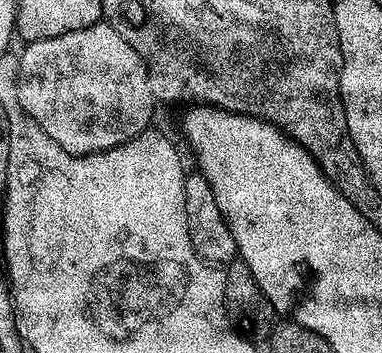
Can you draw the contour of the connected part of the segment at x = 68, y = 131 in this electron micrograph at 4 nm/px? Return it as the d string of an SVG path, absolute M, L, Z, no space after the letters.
M99 22L56 38L31 40L25 47L18 60L18 104L23 108L22 112L35 120L54 144L68 150L68 154L87 156L93 152L106 152L151 127L156 101L148 82L146 63L120 34L116 34L112 25Z

